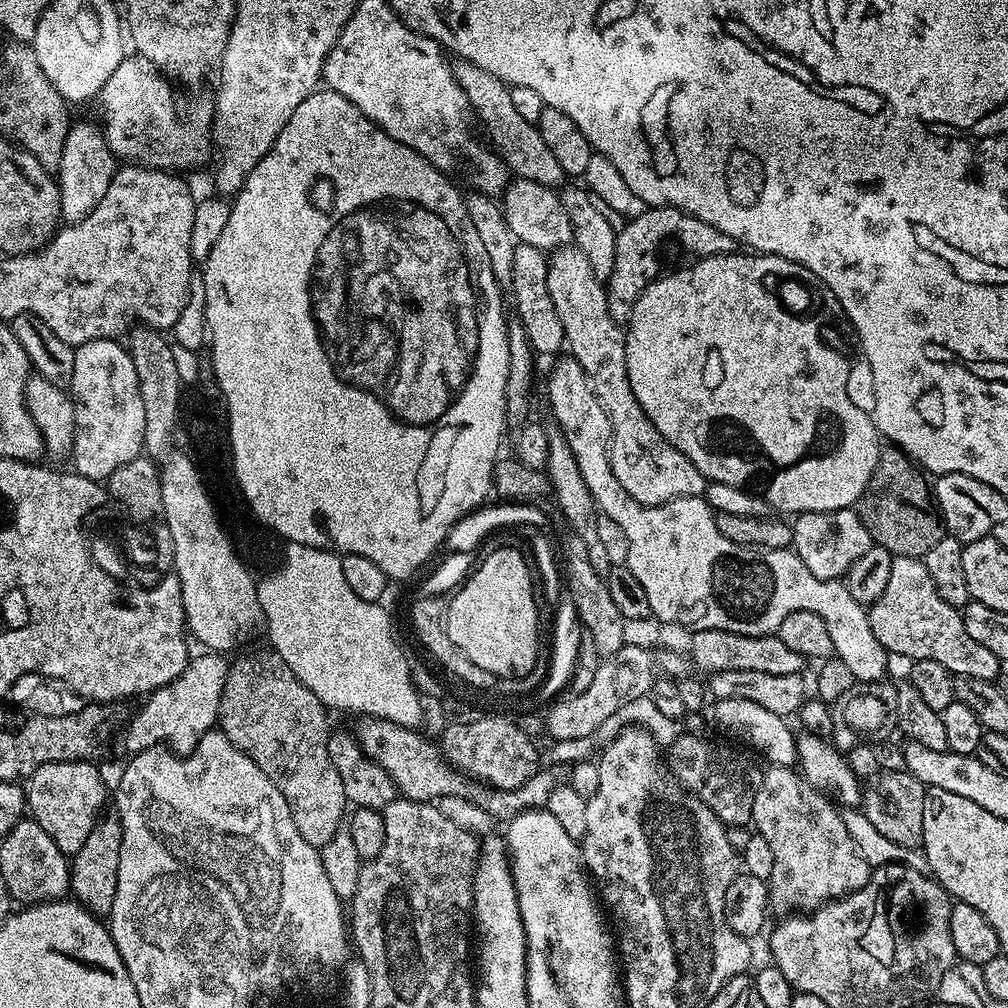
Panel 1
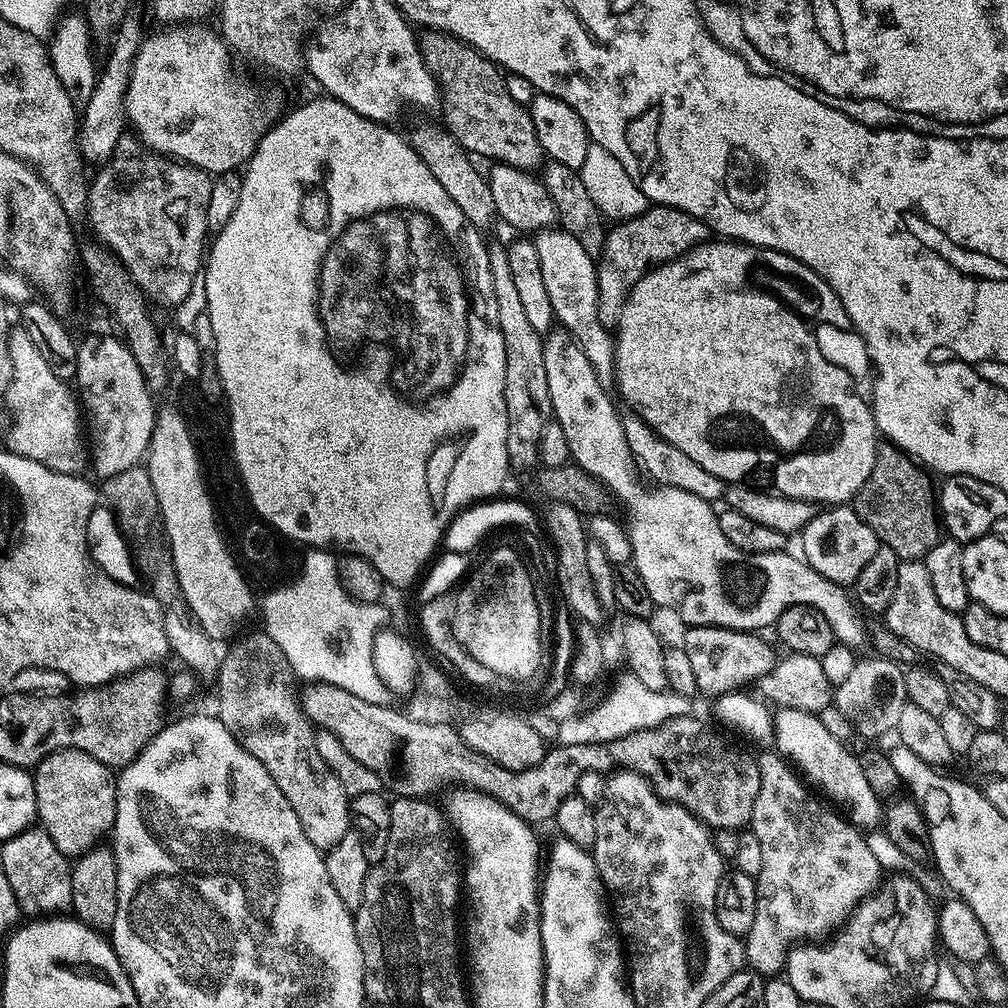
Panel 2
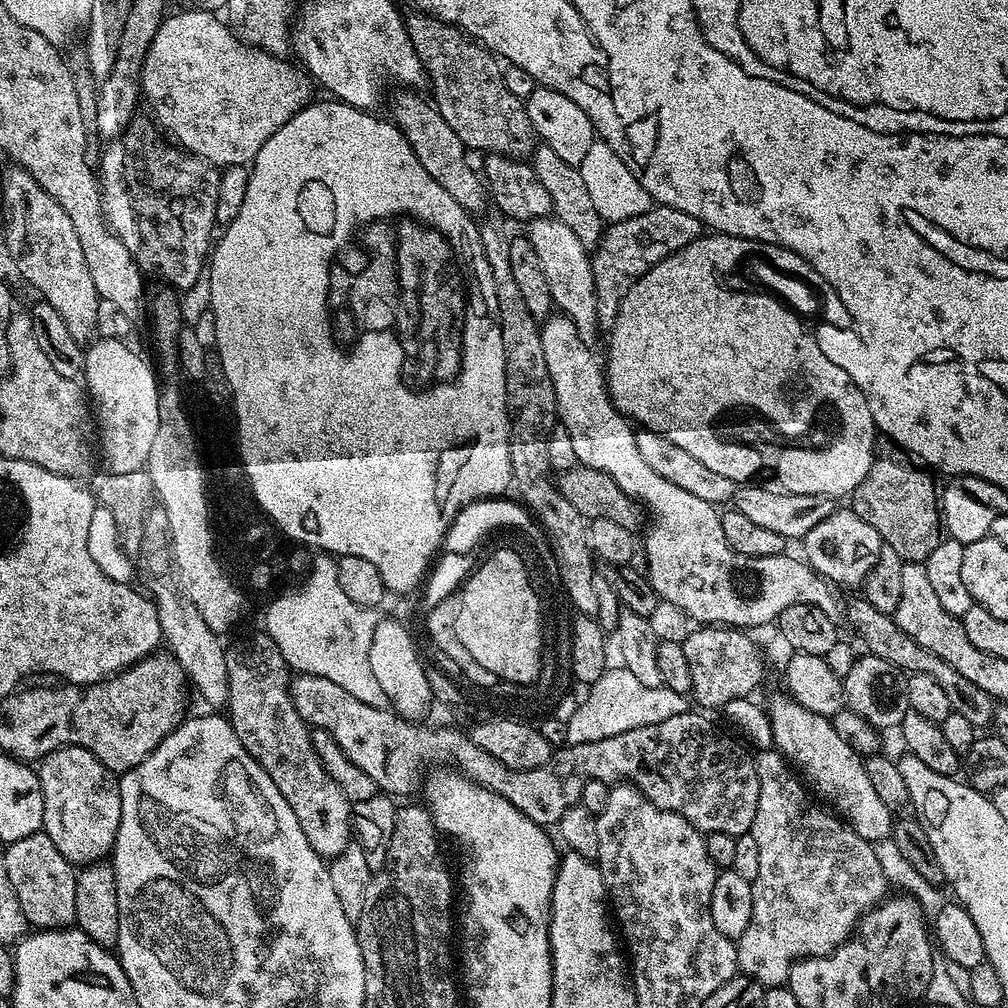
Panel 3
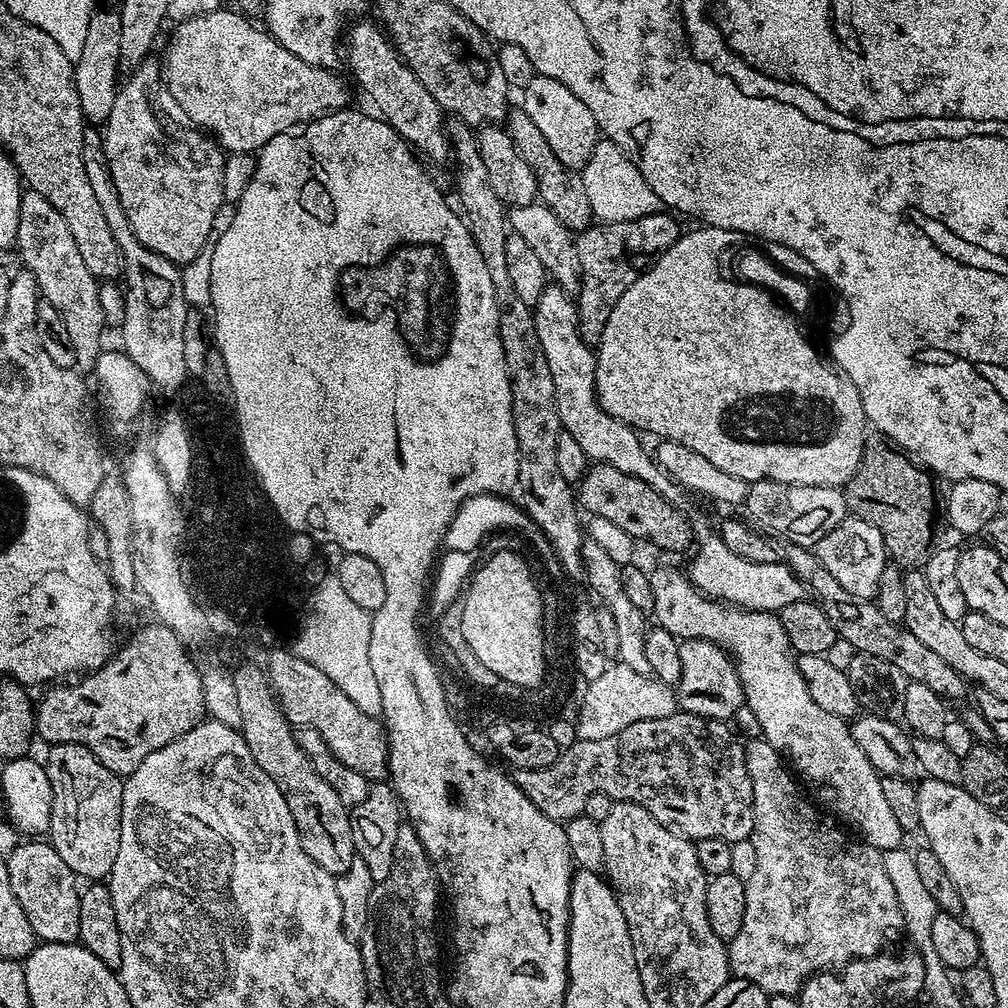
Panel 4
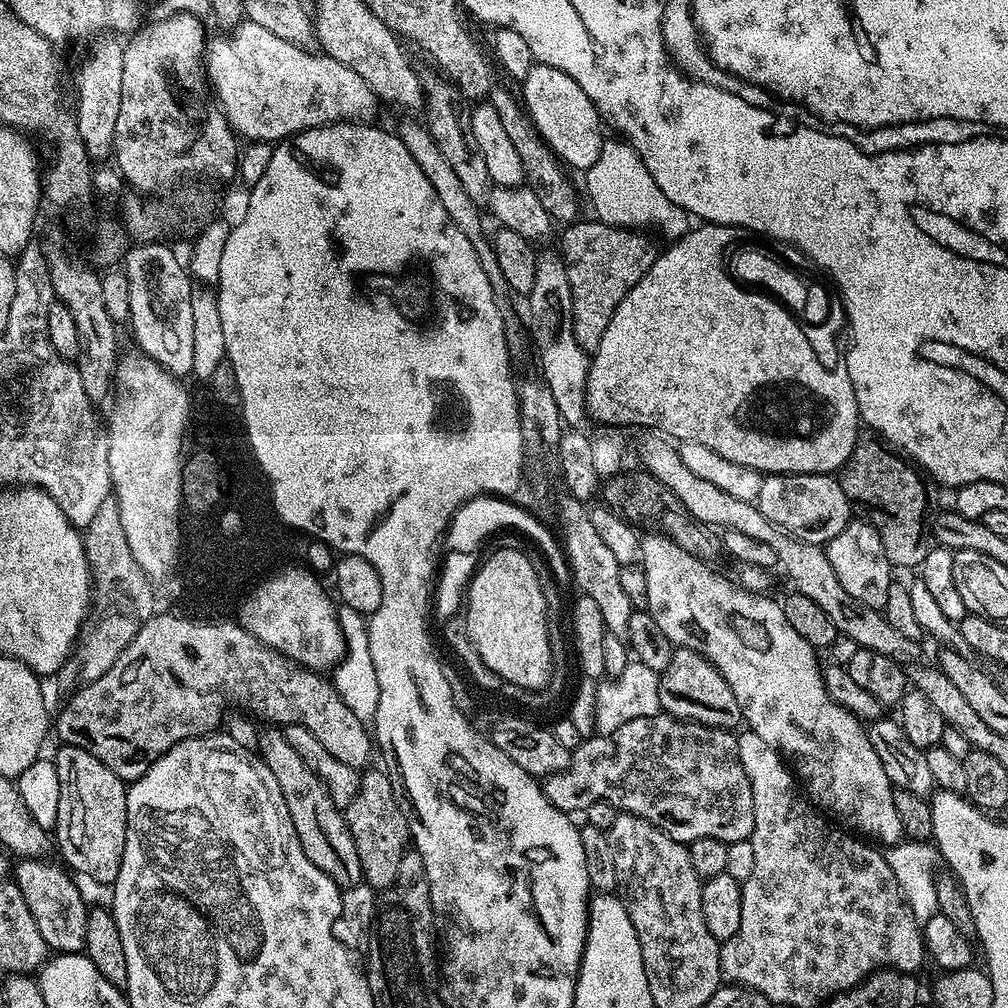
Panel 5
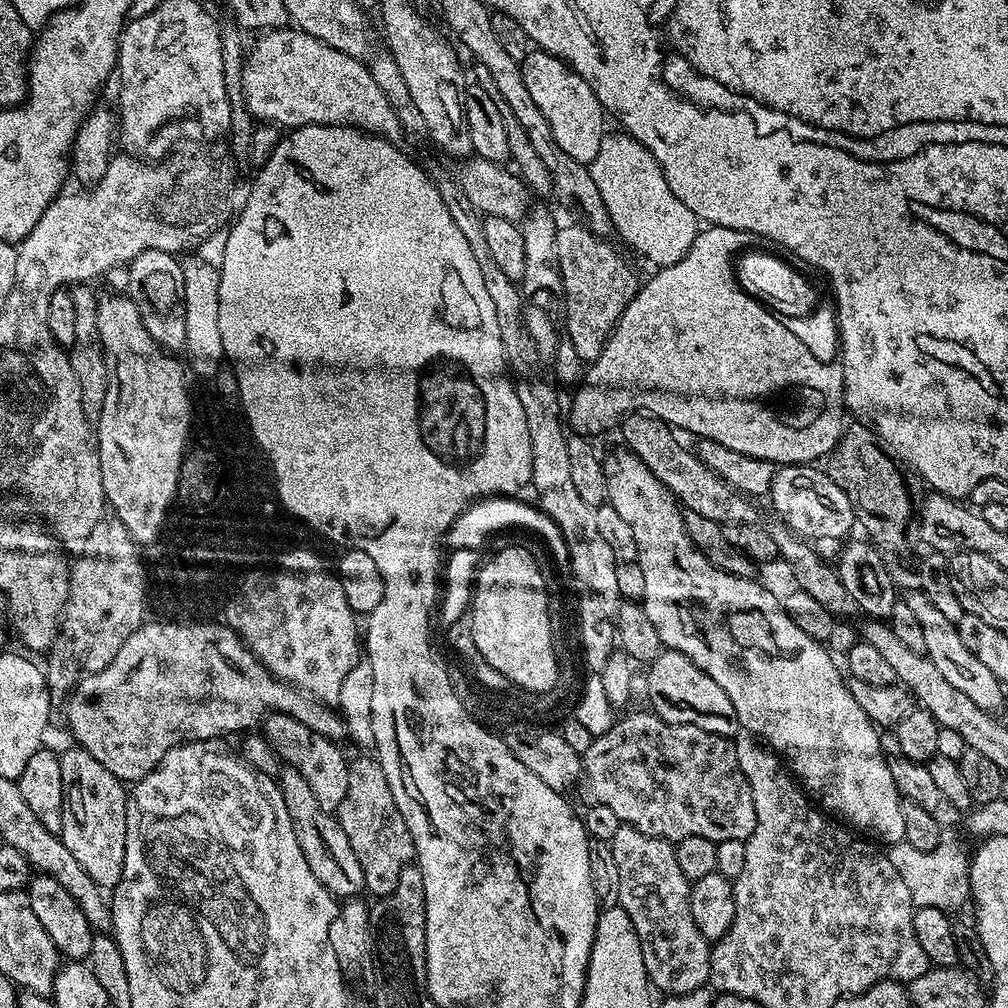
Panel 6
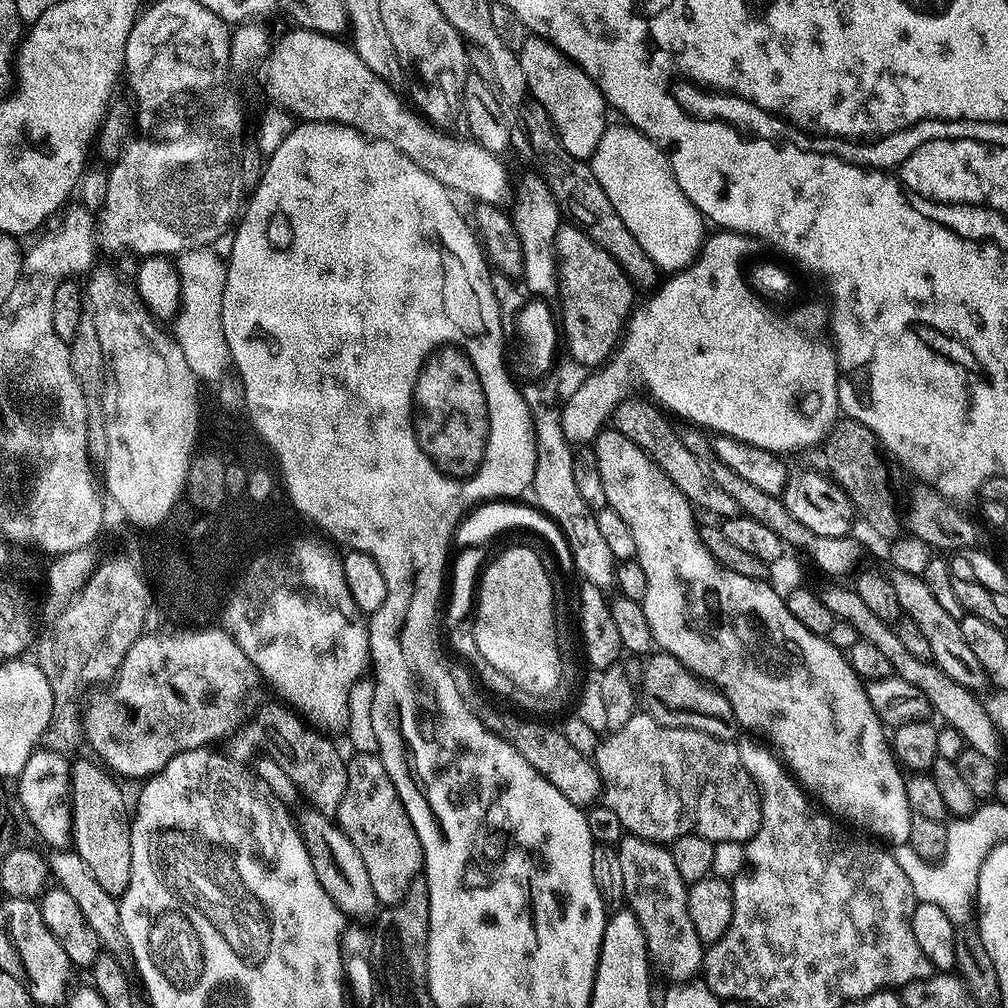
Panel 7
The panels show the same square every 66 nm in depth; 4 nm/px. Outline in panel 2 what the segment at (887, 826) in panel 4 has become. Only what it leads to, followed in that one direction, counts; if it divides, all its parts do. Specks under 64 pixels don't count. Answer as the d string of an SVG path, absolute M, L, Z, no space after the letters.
M782 708L775 713L774 723L776 726L774 742L777 747L780 746L779 755L791 761L798 769L799 775L813 789L821 788L829 796L827 799L851 823L868 830L875 829L881 823L881 797L876 796L874 790L870 790L866 778L862 775L857 753L855 751L852 753L845 741L834 738L834 734L830 734L830 730L822 726L817 713Z

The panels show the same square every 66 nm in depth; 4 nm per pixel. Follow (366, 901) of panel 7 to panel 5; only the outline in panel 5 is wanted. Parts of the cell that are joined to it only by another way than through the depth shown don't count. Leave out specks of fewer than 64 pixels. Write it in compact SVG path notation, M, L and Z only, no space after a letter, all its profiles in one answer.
M276 726L265 728L259 733L258 755L278 782L290 812L290 822L294 822L294 830L306 858L310 858L310 862L314 862L314 866L318 866L318 870L339 884L341 889L361 883L358 850L354 850L354 838L348 829L345 813L330 798L318 774L314 774L314 770L302 762L302 754L298 754L298 750L286 742L283 731Z

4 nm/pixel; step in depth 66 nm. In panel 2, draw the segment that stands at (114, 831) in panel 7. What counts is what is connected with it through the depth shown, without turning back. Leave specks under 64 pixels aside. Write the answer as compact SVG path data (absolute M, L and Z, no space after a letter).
M63 748L52 752L37 764L34 769L34 794L36 795L36 815L39 827L44 829L50 838L54 838L54 846L62 850L62 854L69 858L75 858L97 847L99 840L111 833L116 821L116 782L113 769L108 768L98 758L86 754L77 748Z

